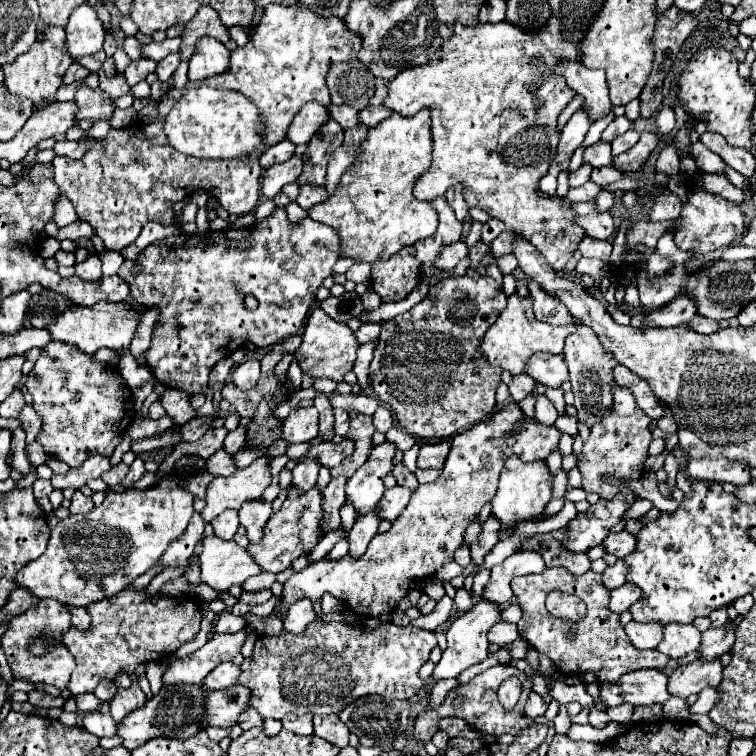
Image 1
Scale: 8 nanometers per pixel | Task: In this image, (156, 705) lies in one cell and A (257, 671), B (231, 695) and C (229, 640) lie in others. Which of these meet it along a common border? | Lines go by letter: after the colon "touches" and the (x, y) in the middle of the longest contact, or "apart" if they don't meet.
A: apart
B: touches (204, 707)
C: touches (181, 683)

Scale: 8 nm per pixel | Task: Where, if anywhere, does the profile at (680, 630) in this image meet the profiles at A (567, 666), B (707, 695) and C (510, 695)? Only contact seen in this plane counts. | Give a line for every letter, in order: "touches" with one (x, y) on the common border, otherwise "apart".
A: touches (663, 653)
B: apart
C: apart

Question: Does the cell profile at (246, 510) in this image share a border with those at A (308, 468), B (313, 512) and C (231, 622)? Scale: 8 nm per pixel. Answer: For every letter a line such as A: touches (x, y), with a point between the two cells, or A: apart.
A: apart
B: touches (263, 530)
C: apart

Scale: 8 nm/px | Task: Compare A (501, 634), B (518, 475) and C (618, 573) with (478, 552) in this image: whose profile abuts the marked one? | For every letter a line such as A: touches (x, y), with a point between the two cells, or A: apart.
A: apart
B: touches (498, 520)
C: apart

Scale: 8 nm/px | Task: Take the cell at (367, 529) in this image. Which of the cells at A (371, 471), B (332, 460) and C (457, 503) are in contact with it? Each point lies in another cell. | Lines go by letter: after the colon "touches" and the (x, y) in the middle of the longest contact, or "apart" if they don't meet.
A: touches (366, 514)
B: apart
C: touches (364, 552)

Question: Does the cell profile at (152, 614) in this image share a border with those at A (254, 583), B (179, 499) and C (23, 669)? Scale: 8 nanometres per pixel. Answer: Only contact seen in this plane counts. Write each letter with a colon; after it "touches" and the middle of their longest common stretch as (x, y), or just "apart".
A: apart
B: touches (108, 596)
C: touches (73, 658)

